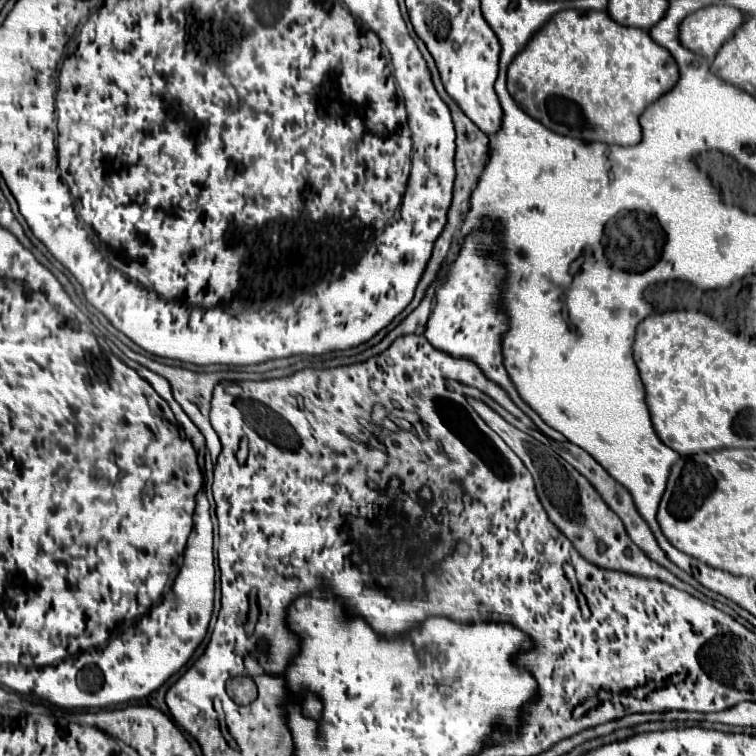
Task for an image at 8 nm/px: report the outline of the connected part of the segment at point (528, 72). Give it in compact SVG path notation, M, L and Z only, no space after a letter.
M558 11L510 63L508 91L530 117L550 131L608 145L636 145L642 139L642 111L666 95L680 79L674 57L664 49L648 31L620 25L606 11Z

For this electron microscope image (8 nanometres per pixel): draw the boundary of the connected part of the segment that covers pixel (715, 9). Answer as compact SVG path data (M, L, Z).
M730 5L702 7L682 21L680 41L698 55L714 57L744 21L746 13Z

